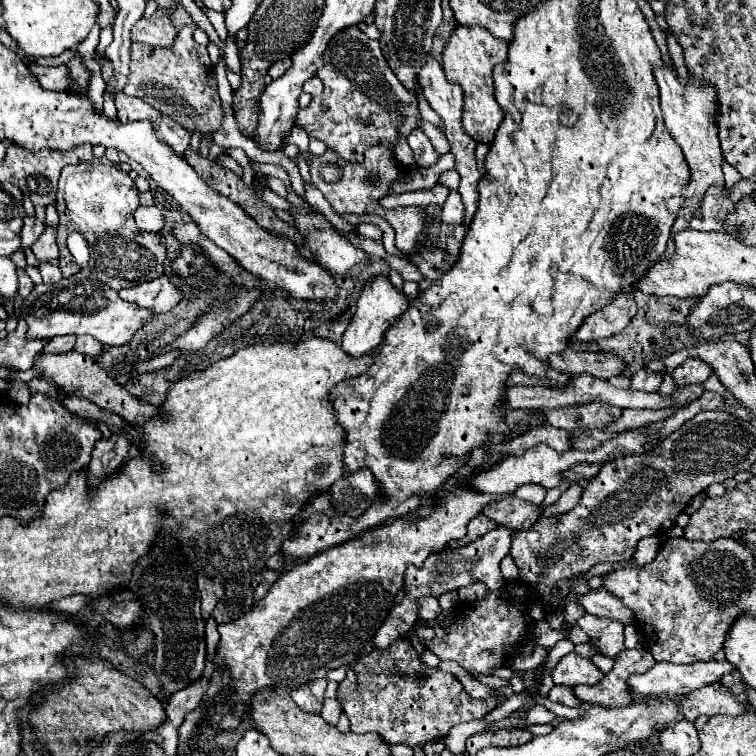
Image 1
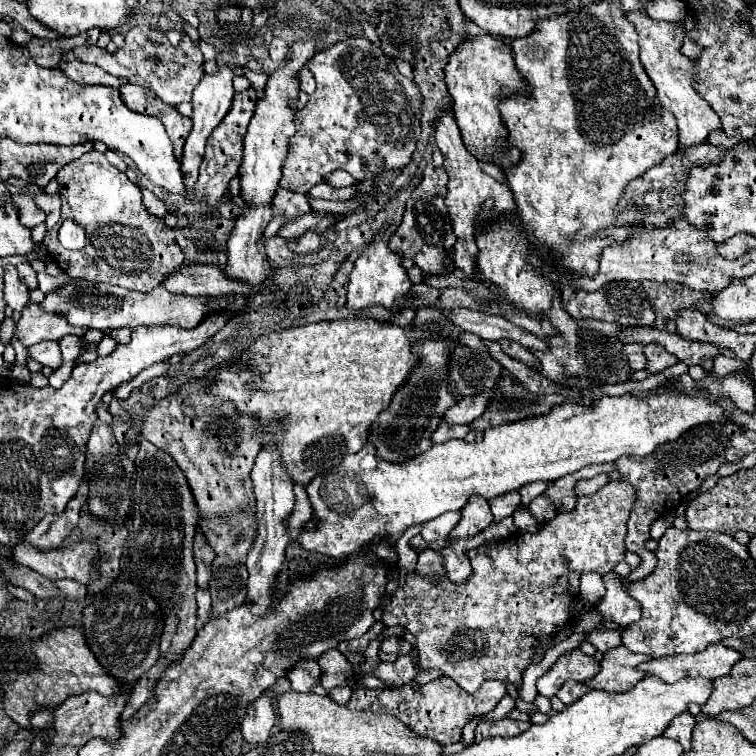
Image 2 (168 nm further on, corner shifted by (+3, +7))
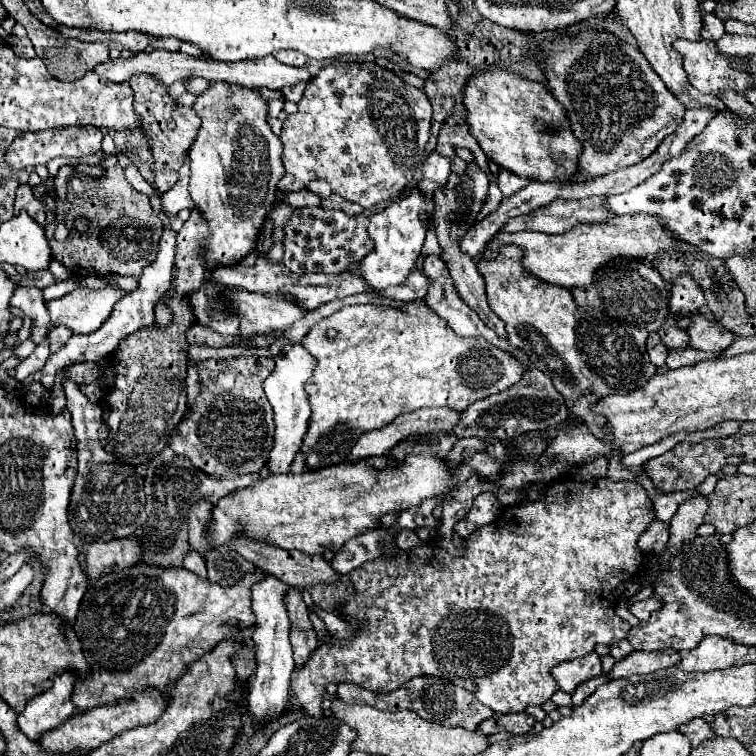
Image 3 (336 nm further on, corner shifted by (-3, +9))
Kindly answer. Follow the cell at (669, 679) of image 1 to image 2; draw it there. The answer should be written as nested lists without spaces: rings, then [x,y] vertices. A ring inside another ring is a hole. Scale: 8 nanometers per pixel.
[[[709,644],[703,652],[655,658],[639,664],[639,668],[641,672],[659,676],[665,682],[677,682],[685,676],[691,678],[701,676],[701,678],[715,680],[727,676],[739,658],[743,656],[725,644]]]

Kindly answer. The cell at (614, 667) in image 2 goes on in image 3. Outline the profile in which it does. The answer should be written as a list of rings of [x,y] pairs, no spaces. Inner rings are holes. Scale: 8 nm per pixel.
[[[675,650],[665,652],[633,652],[627,658],[615,662],[615,666],[605,674],[609,680],[629,678],[633,674],[649,674],[661,668],[669,668],[679,662],[679,654]]]

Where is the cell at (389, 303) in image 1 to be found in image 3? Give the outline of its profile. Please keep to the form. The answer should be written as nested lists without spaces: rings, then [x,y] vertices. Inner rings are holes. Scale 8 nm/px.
[[[415,188],[407,198],[397,200],[383,212],[373,214],[369,218],[367,232],[371,234],[373,250],[371,250],[371,254],[367,254],[367,258],[363,258],[363,262],[359,262],[361,278],[367,282],[369,288],[385,290],[389,286],[403,284],[409,278],[409,274],[415,268],[415,260],[421,254],[421,246],[423,246],[423,240],[427,234],[427,228],[419,220],[419,212],[431,210],[431,208],[433,208],[433,204],[427,202],[425,196]]]

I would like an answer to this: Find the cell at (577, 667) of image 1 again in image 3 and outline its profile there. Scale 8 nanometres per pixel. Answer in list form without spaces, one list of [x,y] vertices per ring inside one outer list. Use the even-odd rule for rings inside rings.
[[[597,652],[587,654],[587,658],[563,662],[559,666],[555,666],[555,670],[551,670],[555,682],[559,682],[559,688],[569,694],[575,690],[577,684],[591,680],[591,678],[599,676],[601,672],[603,672],[603,668],[601,668],[601,658]]]

